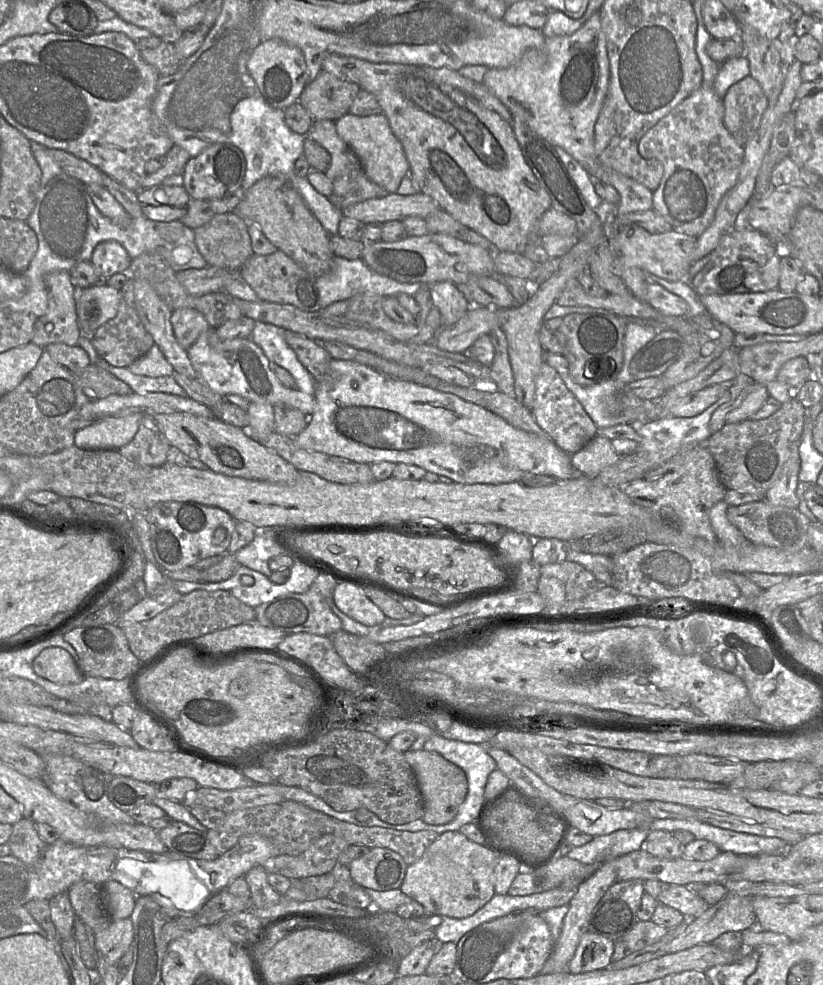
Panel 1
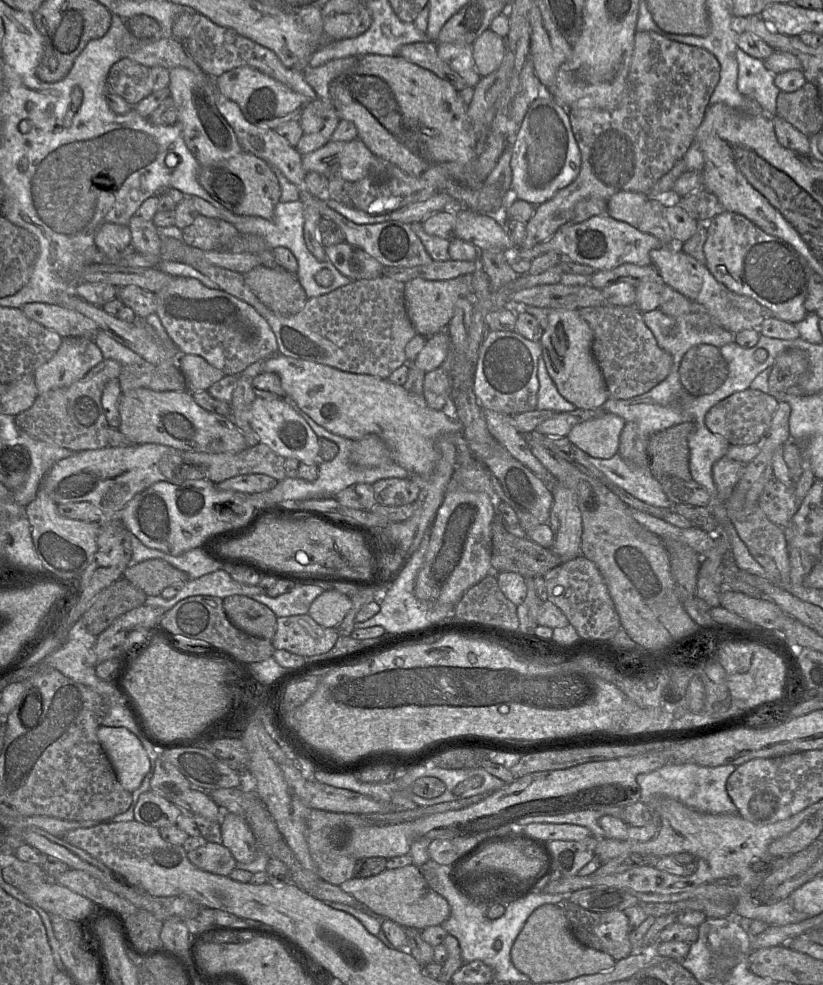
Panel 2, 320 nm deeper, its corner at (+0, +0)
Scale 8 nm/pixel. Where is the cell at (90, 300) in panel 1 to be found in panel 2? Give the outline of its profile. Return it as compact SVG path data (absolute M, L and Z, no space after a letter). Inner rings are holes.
M30 303L21 307L29 319L47 329L55 331L62 338L94 338L100 331L98 325L83 314L51 303Z

